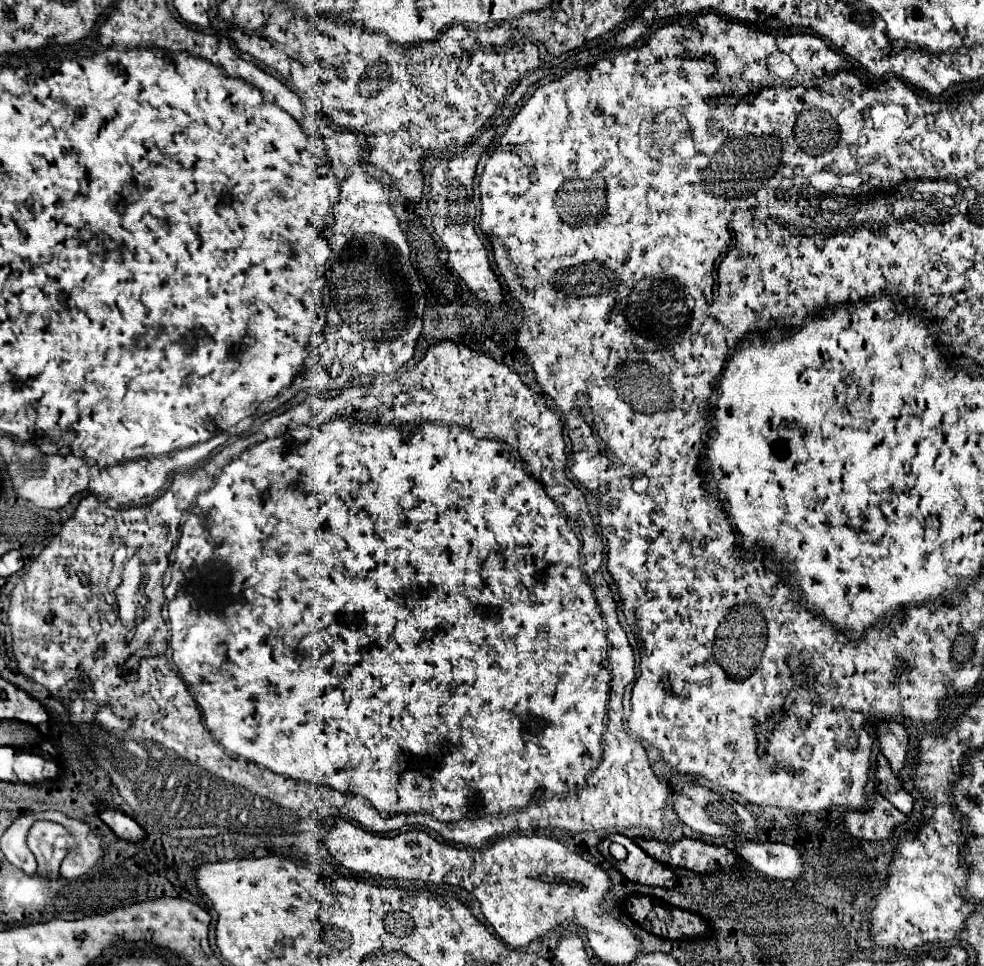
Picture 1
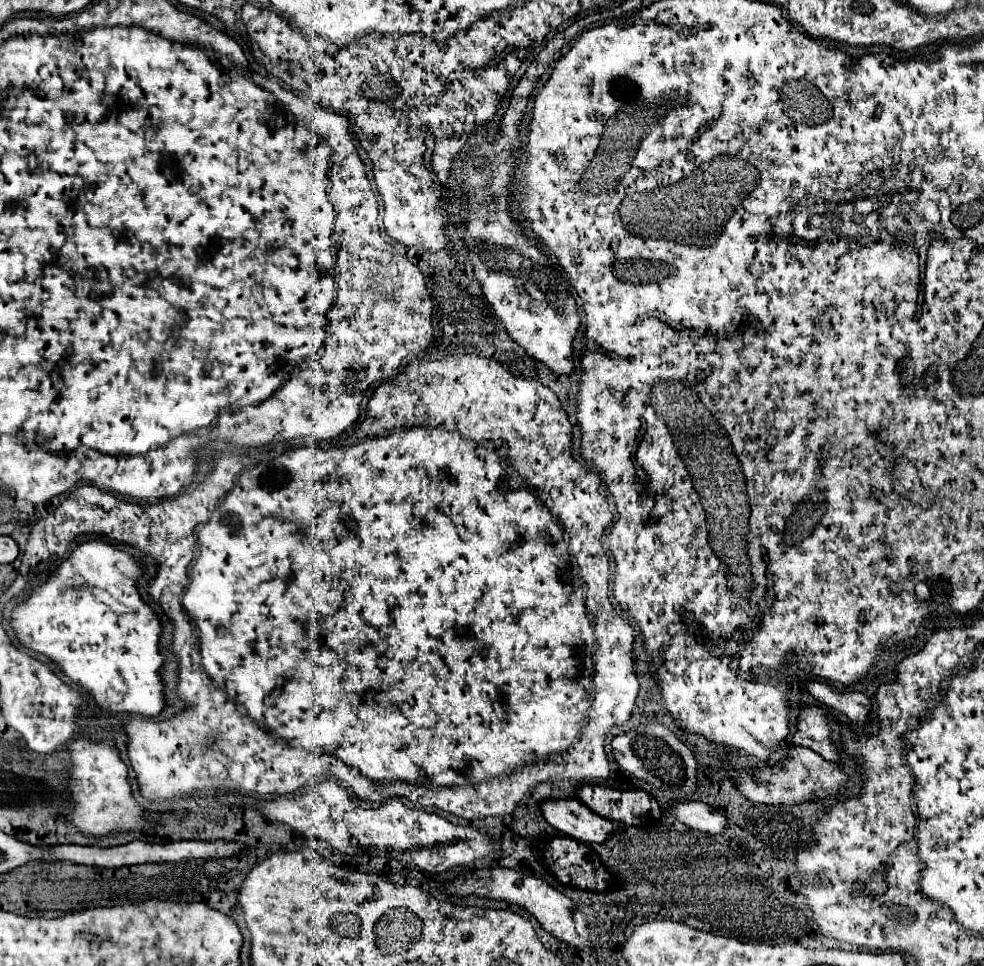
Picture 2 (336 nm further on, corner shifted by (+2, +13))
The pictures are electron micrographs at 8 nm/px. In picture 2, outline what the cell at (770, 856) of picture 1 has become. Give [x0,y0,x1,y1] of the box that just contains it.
[672,802,728,834]

